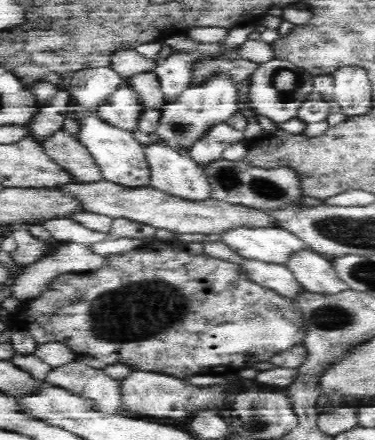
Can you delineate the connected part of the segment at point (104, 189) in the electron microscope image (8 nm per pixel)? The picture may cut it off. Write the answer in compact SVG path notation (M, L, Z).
M105 180L85 185L71 183L60 188L74 193L86 205L86 209L95 213L110 215L112 218L123 217L183 235L200 233L219 237L234 229L282 228L281 222L270 210L231 204L215 198L206 202L188 202L153 187L126 188Z

